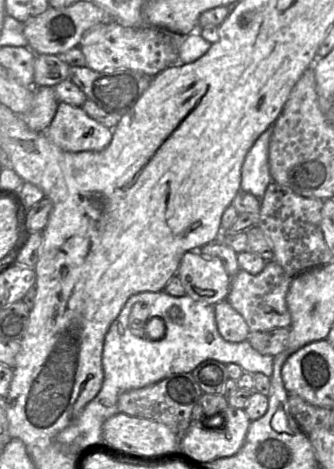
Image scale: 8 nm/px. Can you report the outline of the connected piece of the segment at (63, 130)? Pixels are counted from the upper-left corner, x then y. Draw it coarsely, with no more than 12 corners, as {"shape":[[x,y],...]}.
{"shape":[[59,102],[46,136],[68,152],[102,151],[112,129]]}

